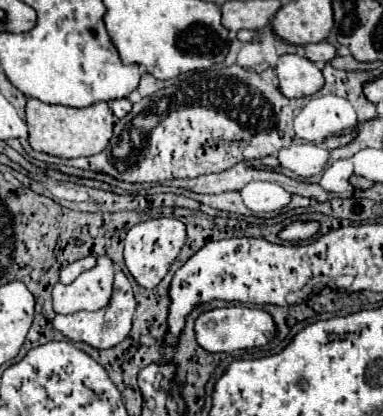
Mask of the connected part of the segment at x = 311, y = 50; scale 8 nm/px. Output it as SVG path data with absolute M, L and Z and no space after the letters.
M326 41L308 43L308 45L304 47L304 51L306 51L306 57L308 57L310 61L314 61L314 63L328 63L328 61L332 61L332 59L338 55L338 53L336 53L336 47L330 45L330 43L326 43Z

